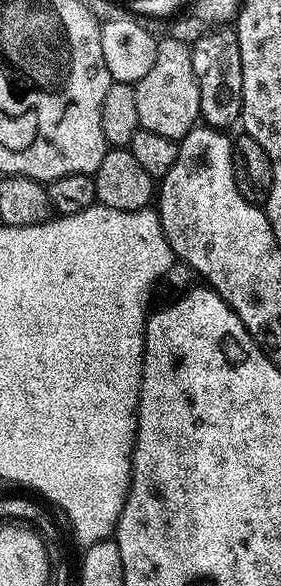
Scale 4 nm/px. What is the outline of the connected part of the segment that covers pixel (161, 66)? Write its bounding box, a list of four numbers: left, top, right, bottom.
[134,35,200,140]

